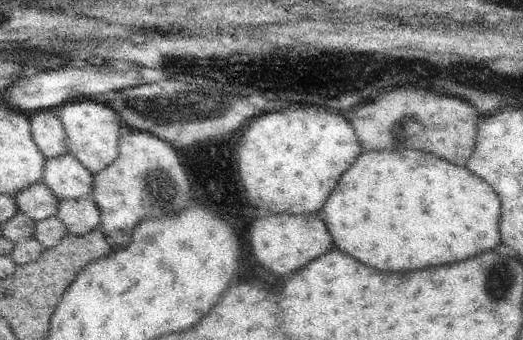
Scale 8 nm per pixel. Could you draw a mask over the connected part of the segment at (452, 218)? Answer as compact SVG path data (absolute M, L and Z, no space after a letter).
M415 148L371 151L357 156L320 212L319 218L327 224L341 252L381 272L409 272L463 262L487 250L495 250L499 244L501 202L493 188L467 168L447 164L447 160Z

